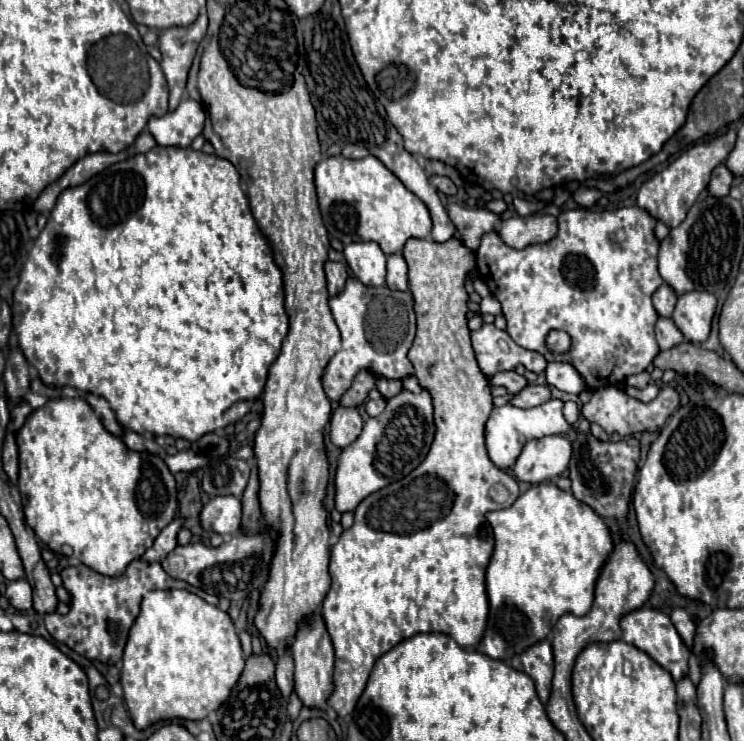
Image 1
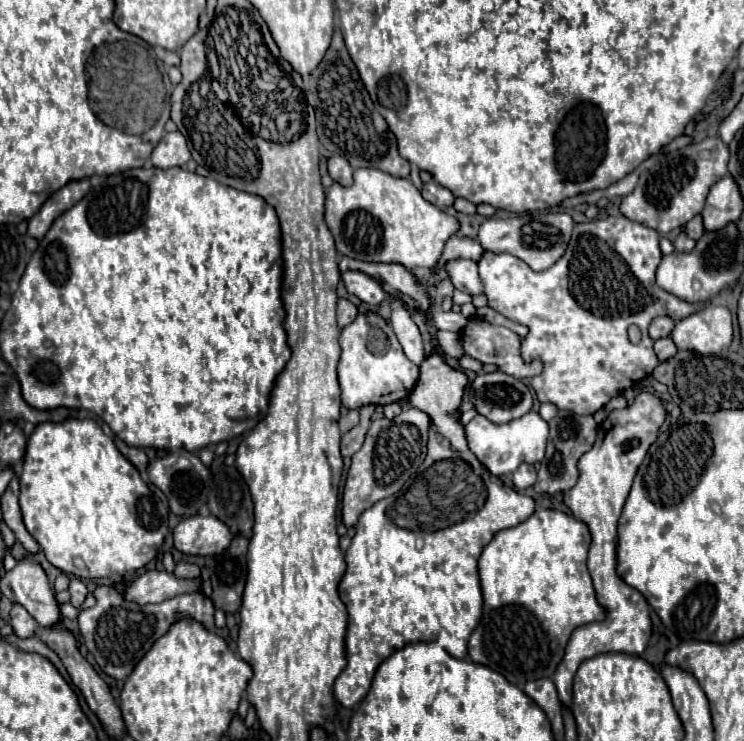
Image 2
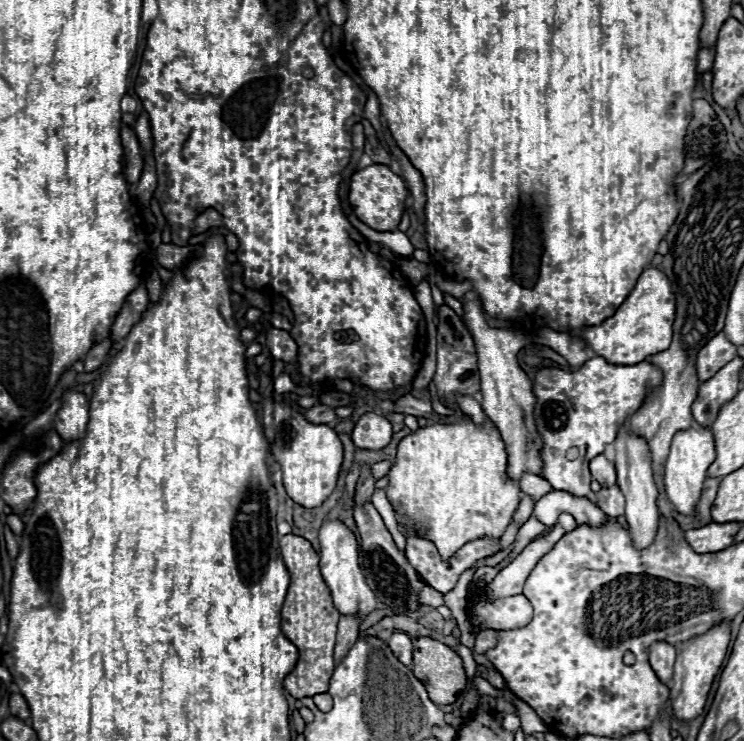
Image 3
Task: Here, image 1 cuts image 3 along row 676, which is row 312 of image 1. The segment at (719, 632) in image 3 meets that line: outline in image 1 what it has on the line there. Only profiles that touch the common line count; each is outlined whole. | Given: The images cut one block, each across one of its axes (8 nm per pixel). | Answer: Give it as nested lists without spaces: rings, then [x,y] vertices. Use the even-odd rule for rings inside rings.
[[[692,290],[678,296],[676,308],[670,318],[690,342],[700,344],[710,334],[714,312],[716,312],[716,296],[710,292]]]

